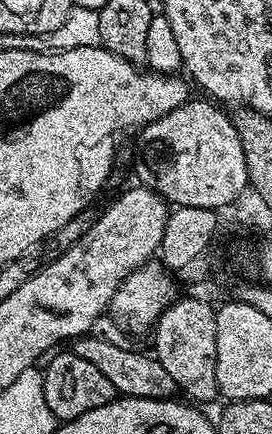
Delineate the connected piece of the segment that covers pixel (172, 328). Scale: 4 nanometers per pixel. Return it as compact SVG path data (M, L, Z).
M181 296L159 315L156 326L152 327L151 330L151 335L153 334L152 353L159 360L159 364L163 364L167 376L171 376L171 380L175 380L178 391L193 404L205 404L201 402L218 401L219 398L217 381L215 380L216 315L217 311L210 303L203 303L195 298Z

